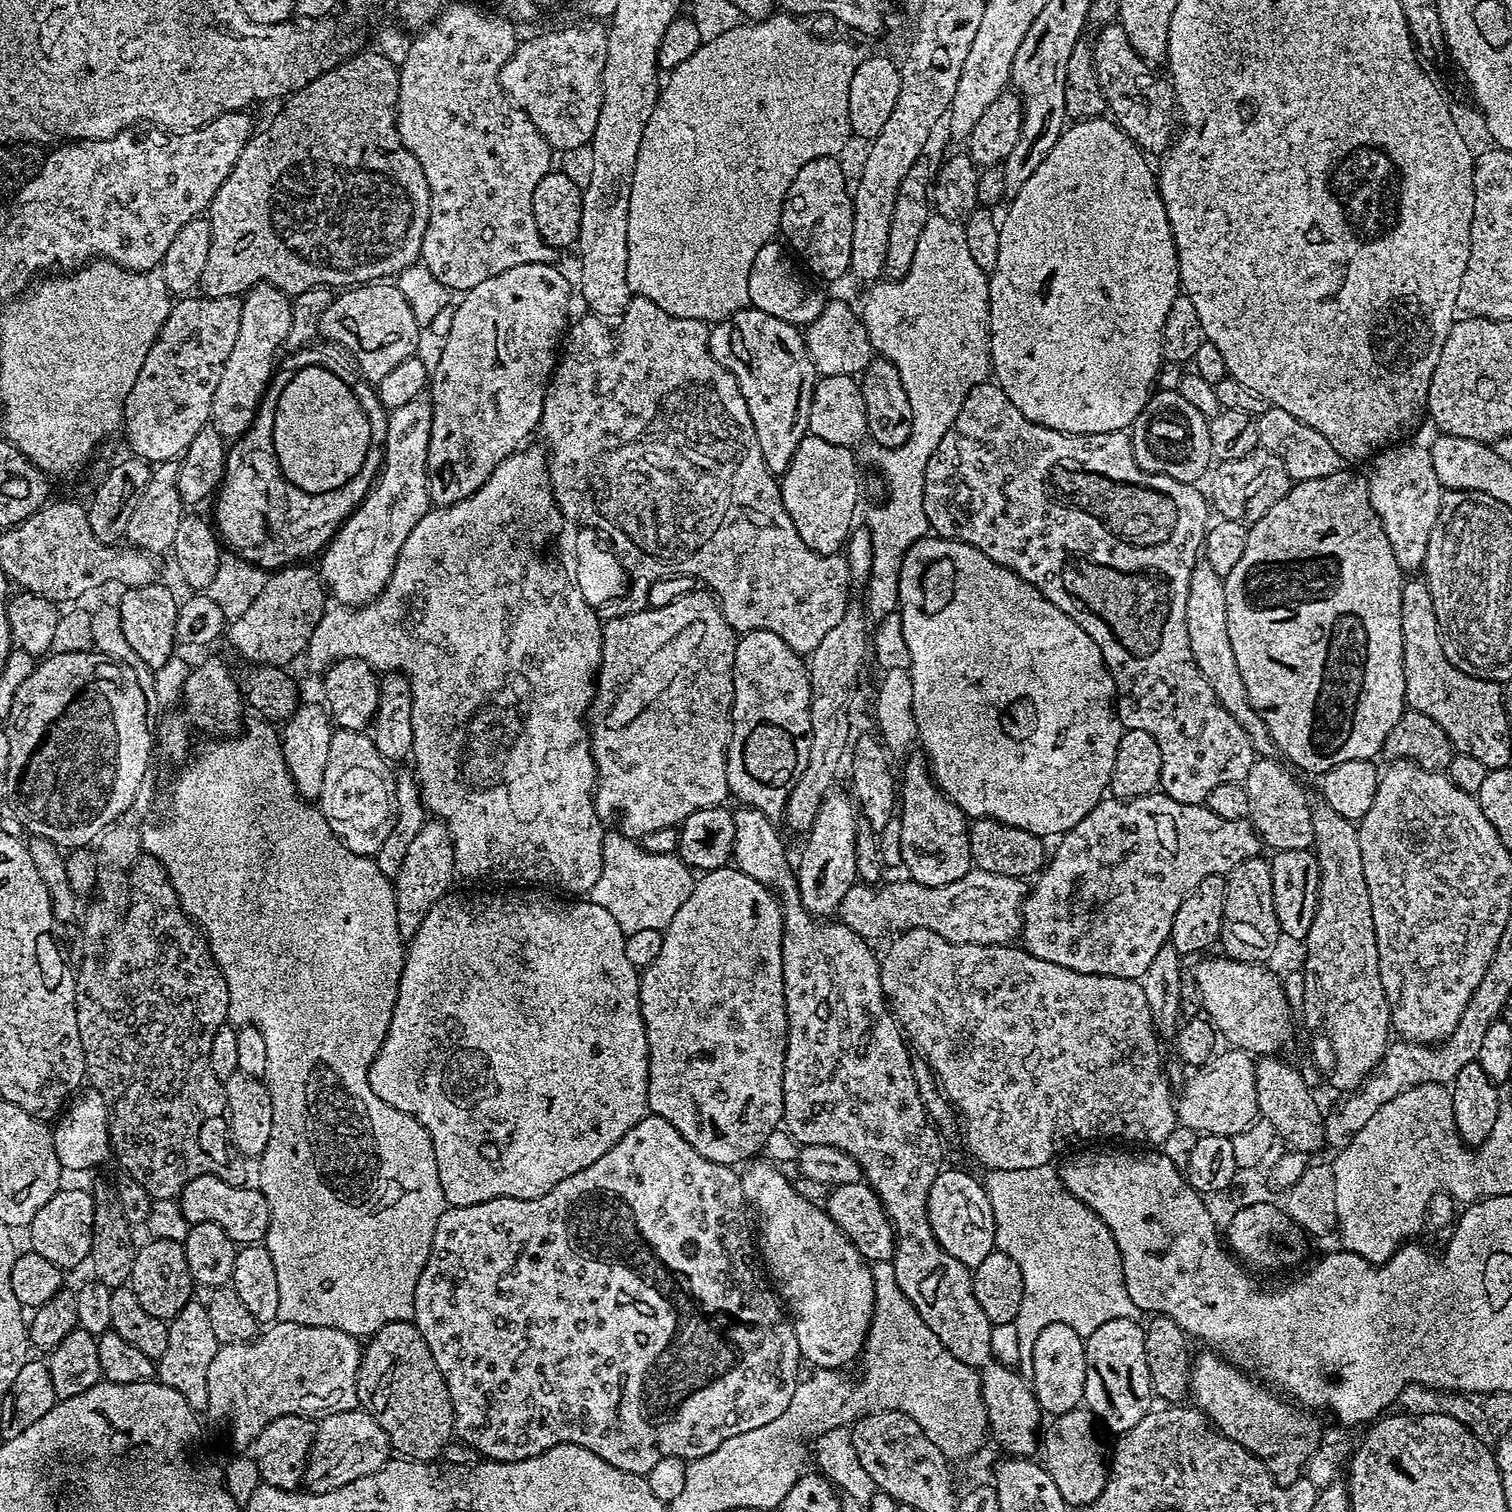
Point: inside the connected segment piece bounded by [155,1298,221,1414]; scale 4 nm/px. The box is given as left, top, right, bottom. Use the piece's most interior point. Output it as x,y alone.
190,1346

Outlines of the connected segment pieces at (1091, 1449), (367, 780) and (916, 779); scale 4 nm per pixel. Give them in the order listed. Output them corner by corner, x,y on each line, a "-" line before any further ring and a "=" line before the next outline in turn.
1087,1406
1057,1416
1051,1423
1042,1436
1042,1460
1064,1501
1073,1509
1079,1510
1097,1500
1108,1482
1110,1456
1106,1448
1104,1452
1105,1433
1100,1421
=
336,728
333,731
330,738
330,754
326,761
326,778
322,781
318,807
333,836
337,836
342,846
346,846
346,850
353,852
356,857
375,857
376,852
382,850
382,842
394,827
394,818
398,810
396,772
389,760
378,754
378,746
374,746
367,731
355,732
345,728
=
913,751
908,758
904,769
898,772
900,860
914,883
944,887
974,868
968,841
969,821
962,809
937,786
923,751

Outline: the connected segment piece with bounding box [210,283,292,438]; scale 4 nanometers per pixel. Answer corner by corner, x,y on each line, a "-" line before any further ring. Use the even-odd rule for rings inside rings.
255,284
241,299
240,305
242,322
238,330
238,342
234,342
230,358
226,358
226,366
222,370
222,378
218,378
218,390
214,390
212,403
210,423
225,438
240,437
254,422
260,400
274,375
272,359
276,351
281,351
292,317
292,301
288,293
275,284

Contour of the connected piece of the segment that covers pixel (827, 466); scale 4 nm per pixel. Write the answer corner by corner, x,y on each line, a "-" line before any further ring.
805,436
798,446
790,466
779,481
780,493
786,514
790,514
790,522
798,530
798,538
823,556
837,555
845,547
848,534
854,527
852,515
856,512
856,499
860,496
860,480
856,477
856,460
852,457
853,449
843,444
822,442
817,436

